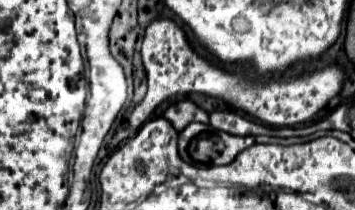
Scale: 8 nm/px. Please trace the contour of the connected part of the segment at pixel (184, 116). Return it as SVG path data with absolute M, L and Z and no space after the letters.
M182 99L182 101L172 103L172 105L166 109L164 117L174 125L176 131L182 131L186 125L190 125L190 123L194 123L194 121L208 123L208 117L210 117L210 115L208 115L202 107L198 107L196 103L192 103L190 99Z

